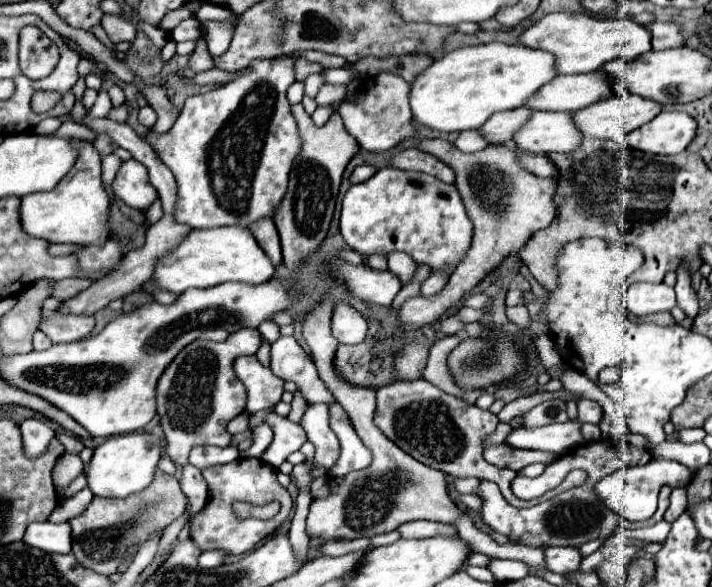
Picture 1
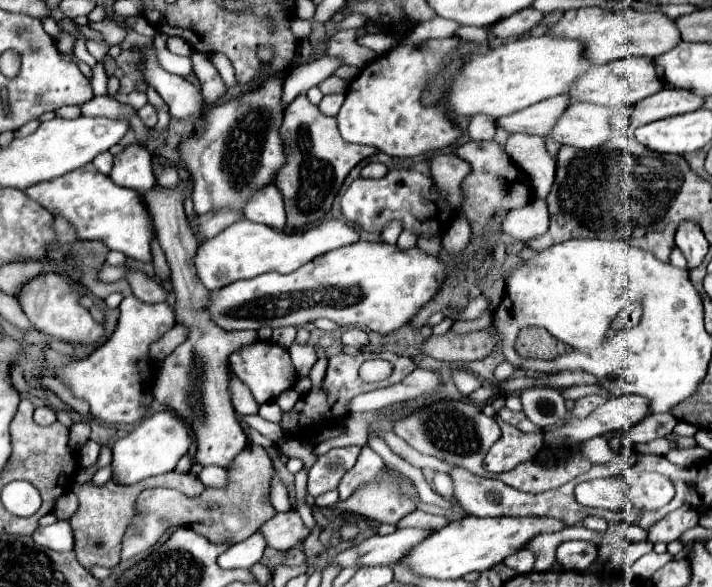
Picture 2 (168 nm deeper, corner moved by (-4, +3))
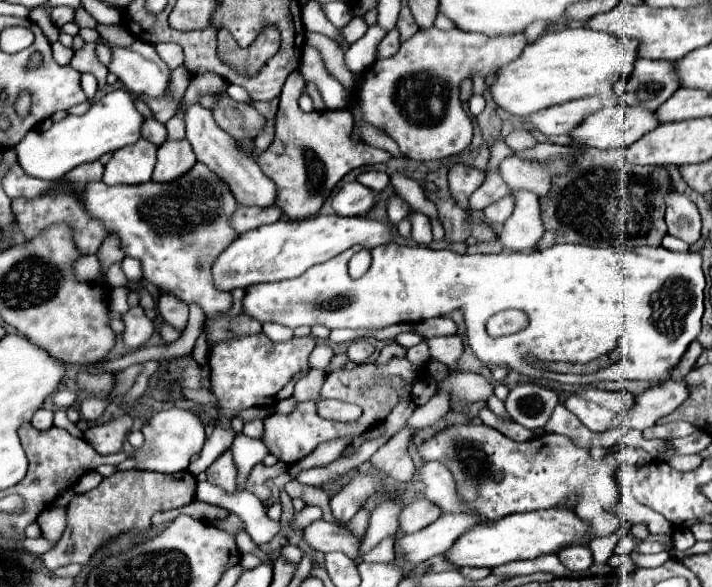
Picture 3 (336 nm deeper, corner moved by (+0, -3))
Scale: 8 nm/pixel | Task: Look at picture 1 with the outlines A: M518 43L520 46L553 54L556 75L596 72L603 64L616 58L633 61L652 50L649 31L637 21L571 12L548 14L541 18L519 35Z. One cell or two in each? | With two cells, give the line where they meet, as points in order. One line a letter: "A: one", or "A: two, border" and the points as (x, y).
A: one

